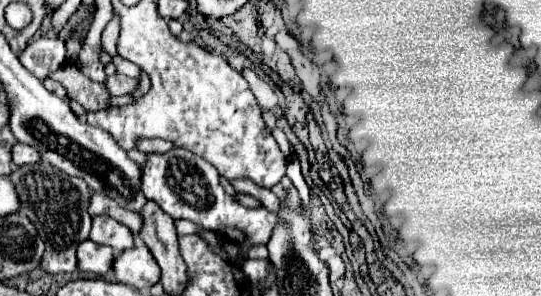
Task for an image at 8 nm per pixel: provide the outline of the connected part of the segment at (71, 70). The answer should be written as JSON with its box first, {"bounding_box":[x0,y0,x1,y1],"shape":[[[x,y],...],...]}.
{"bounding_box":[50,61,108,111],"shape":[[[66,61],[56,73],[50,75],[52,79],[60,81],[64,85],[64,89],[68,91],[68,97],[78,101],[86,111],[98,111],[108,107],[108,91],[104,89],[102,83],[92,81],[88,77],[84,77],[78,67],[70,61]]]}

